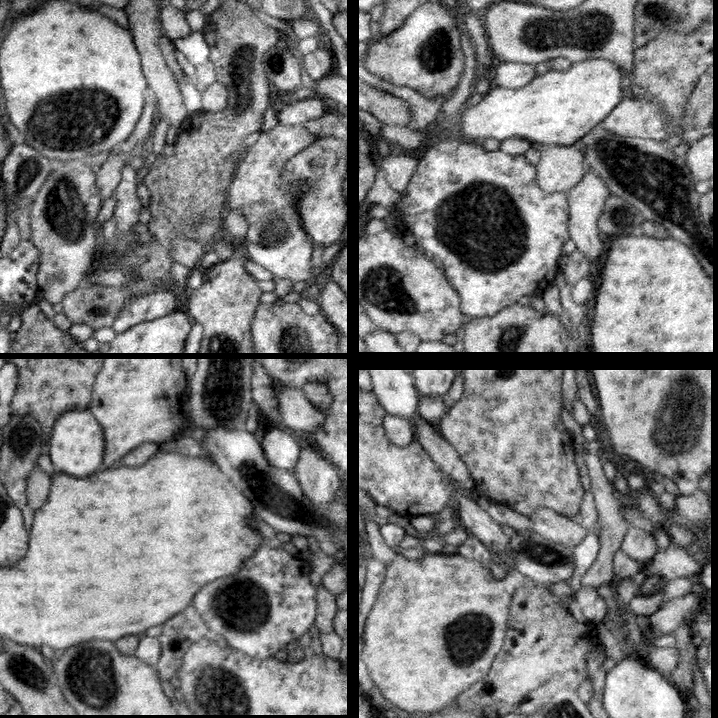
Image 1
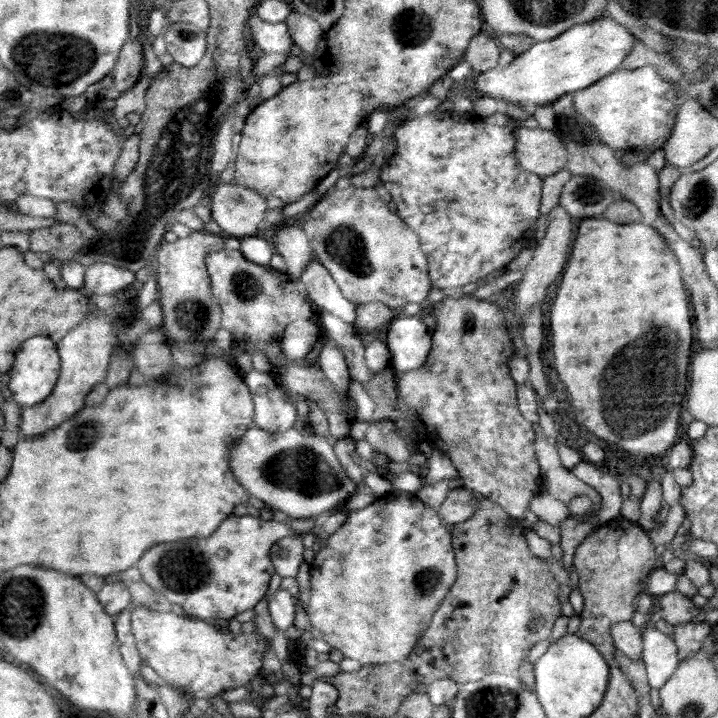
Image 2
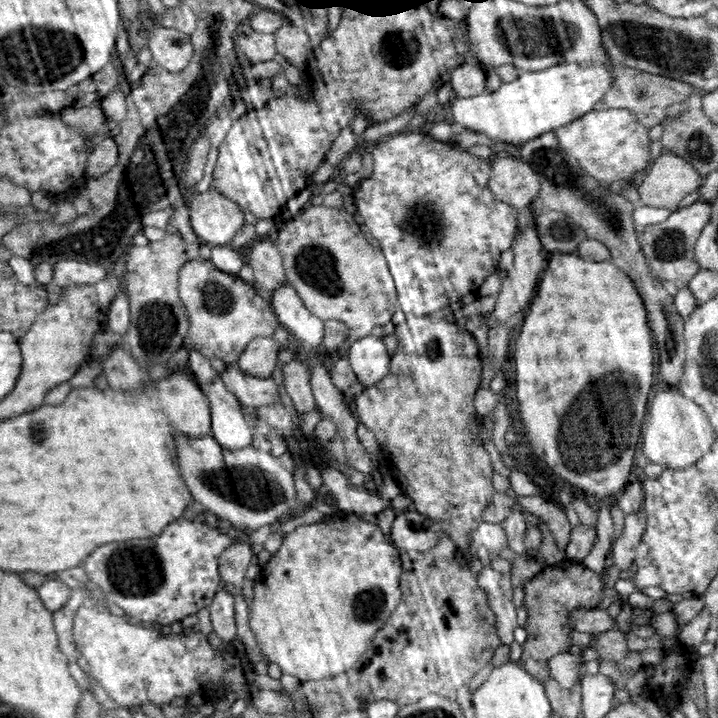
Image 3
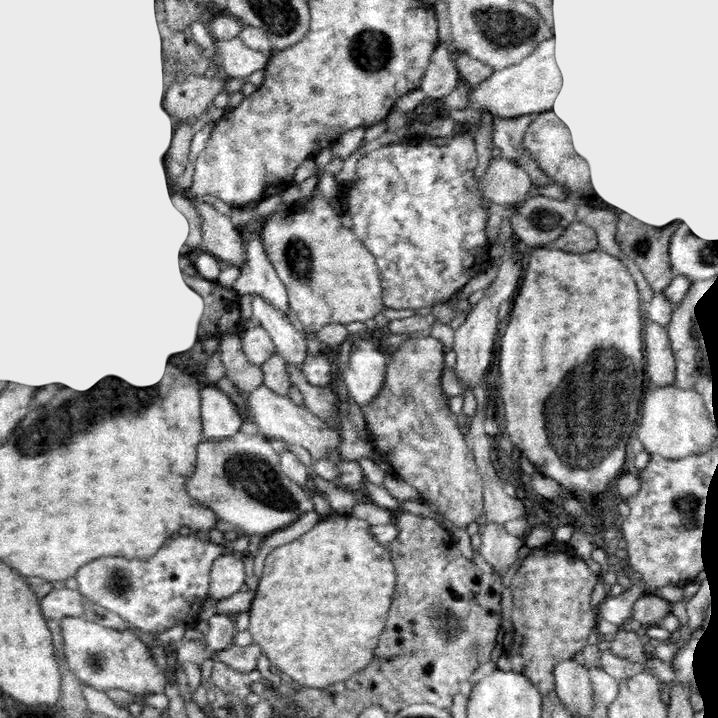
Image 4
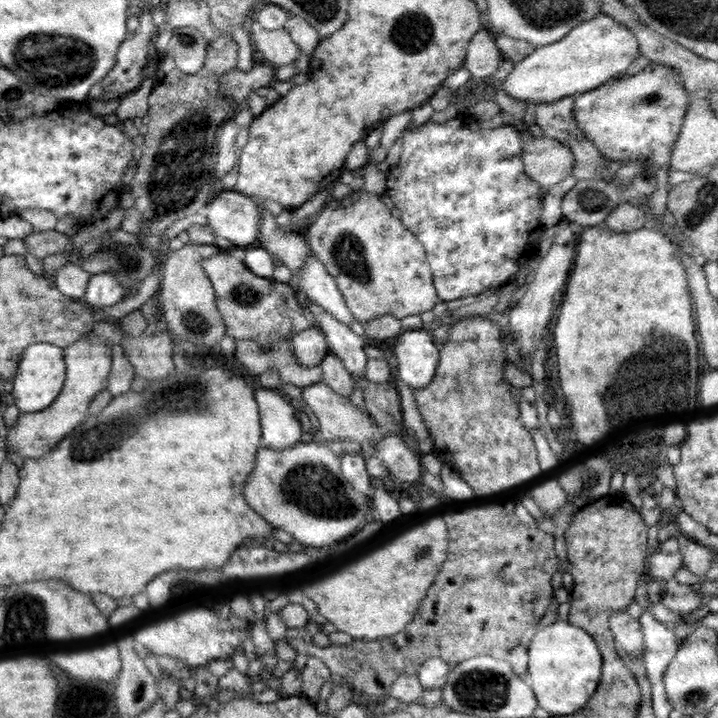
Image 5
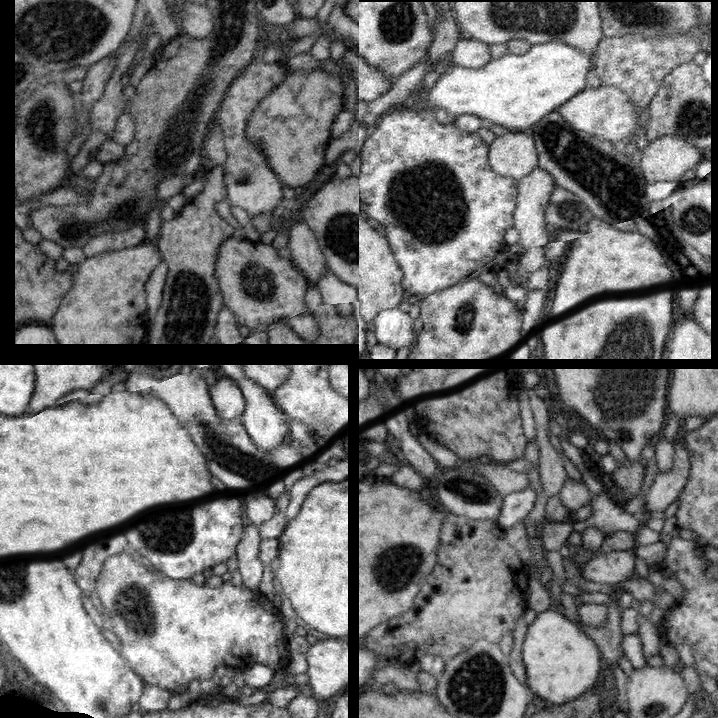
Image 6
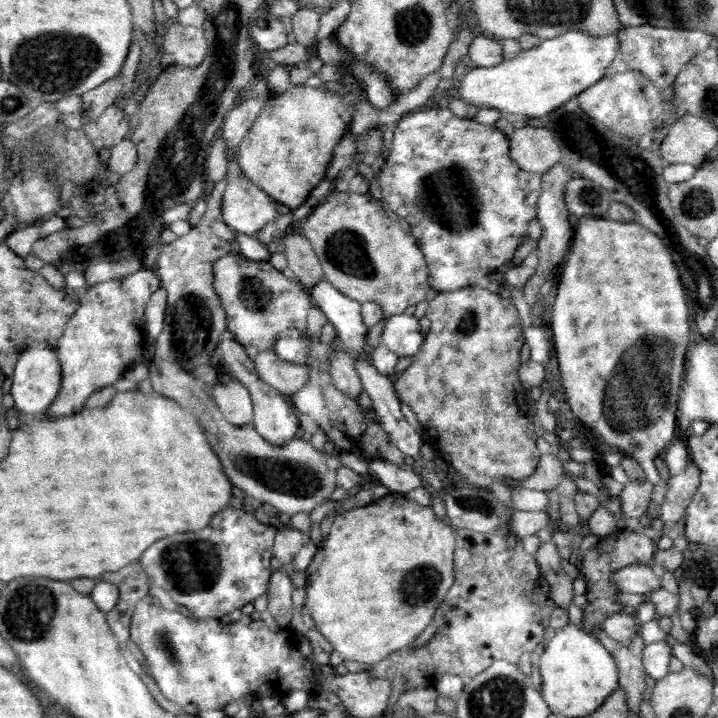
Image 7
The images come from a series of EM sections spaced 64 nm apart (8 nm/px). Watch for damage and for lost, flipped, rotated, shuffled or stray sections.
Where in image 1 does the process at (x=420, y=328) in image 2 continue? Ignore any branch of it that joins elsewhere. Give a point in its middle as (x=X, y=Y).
(x=433, y=378)

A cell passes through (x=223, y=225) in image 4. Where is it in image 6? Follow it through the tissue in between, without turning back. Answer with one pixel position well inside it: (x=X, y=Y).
(x=306, y=254)

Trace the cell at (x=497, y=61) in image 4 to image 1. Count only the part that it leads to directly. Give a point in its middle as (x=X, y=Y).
(x=604, y=27)

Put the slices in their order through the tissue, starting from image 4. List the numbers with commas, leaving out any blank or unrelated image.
4, 5, 2, 3, 7, 6, 1

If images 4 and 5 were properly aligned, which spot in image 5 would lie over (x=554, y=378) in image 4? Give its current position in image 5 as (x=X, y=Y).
(x=611, y=365)

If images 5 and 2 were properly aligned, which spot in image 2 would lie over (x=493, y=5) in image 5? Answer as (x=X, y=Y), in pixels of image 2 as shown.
(x=492, y=2)

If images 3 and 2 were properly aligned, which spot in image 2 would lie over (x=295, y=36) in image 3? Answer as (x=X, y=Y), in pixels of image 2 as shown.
(x=308, y=22)

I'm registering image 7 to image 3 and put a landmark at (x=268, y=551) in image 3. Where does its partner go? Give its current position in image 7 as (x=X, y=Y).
(x=320, y=537)

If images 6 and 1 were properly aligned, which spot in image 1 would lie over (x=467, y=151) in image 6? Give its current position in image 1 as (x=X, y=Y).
(x=516, y=172)

